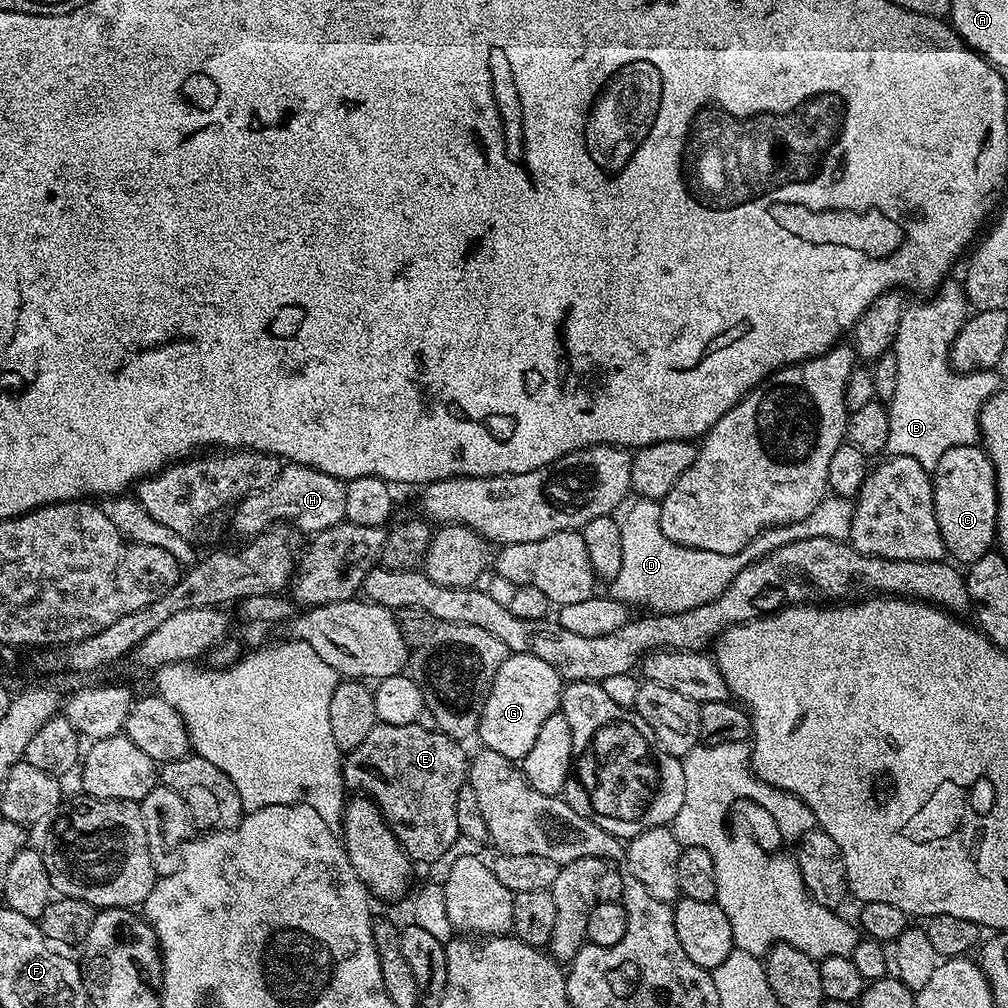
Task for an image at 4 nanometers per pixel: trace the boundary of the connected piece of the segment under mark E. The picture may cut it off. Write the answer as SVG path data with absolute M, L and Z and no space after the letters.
M378 722L374 726L374 730L370 730L370 734L366 734L366 739L363 740L361 745L357 746L353 752L347 753L342 760L342 771L344 774L344 787L345 789L354 791L356 794L363 794L365 797L371 799L372 803L379 807L381 814L384 816L384 820L390 826L390 830L398 838L398 842L404 848L405 854L407 854L409 860L413 862L419 862L421 860L424 866L432 865L433 862L442 857L442 854L446 854L450 850L456 839L461 834L458 830L458 790L462 790L462 786L468 779L468 765L470 763L470 752L467 752L465 745L461 741L450 738L445 732L437 730L435 727L427 726L423 728L423 723L417 722L410 725L388 725Z

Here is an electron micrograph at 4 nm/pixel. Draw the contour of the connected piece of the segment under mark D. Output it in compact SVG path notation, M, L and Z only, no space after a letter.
M829 494L817 506L814 514L810 514L805 520L768 528L761 532L758 538L754 538L744 551L737 556L731 556L714 554L714 550L694 550L670 542L670 538L666 538L666 534L662 532L659 503L643 498L633 499L627 505L628 513L620 520L622 570L618 570L618 578L610 582L610 595L613 600L629 606L637 604L638 607L644 608L640 610L651 610L656 614L685 612L697 608L718 598L722 590L730 586L732 579L753 560L760 560L790 542L806 538L847 541L852 525L853 507L853 501L849 497Z

